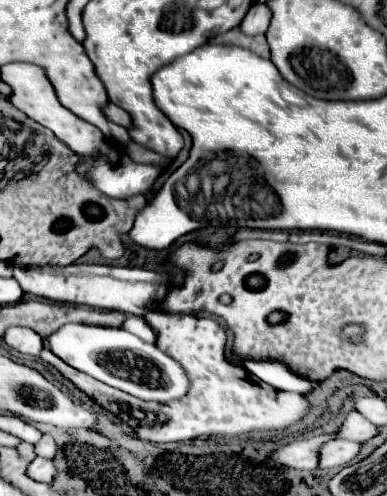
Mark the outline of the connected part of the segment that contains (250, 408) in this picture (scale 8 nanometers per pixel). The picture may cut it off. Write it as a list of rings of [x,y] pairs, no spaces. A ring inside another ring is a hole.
[[[149,310],[145,320],[159,332],[157,346],[171,354],[181,366],[187,370],[191,378],[191,390],[181,400],[159,404],[159,402],[143,402],[121,390],[115,390],[71,366],[67,366],[59,356],[51,354],[51,350],[41,352],[41,360],[55,366],[65,378],[69,378],[79,390],[91,396],[99,406],[123,418],[141,440],[149,442],[187,442],[201,436],[241,436],[249,432],[267,432],[267,430],[287,430],[299,424],[311,410],[309,400],[303,394],[279,392],[263,382],[259,382],[251,372],[245,368],[231,364],[225,358],[225,344],[227,334],[225,330],[207,316],[193,316],[193,314],[173,314],[173,312],[159,312]],[[135,410],[143,412],[145,416],[155,418],[155,422],[145,422],[135,418]]]

